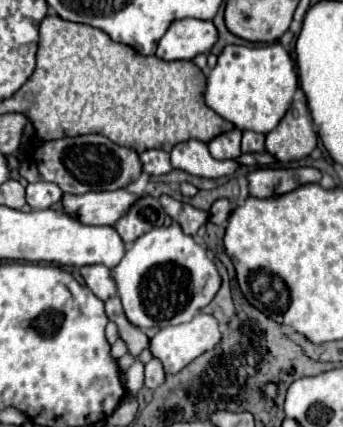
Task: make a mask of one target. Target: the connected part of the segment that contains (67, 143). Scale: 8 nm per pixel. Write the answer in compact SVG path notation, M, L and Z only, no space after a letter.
M86 134L52 142L34 142L32 158L42 174L42 180L58 184L62 192L86 194L92 190L124 188L142 174L140 158L134 150L114 144L102 134Z

